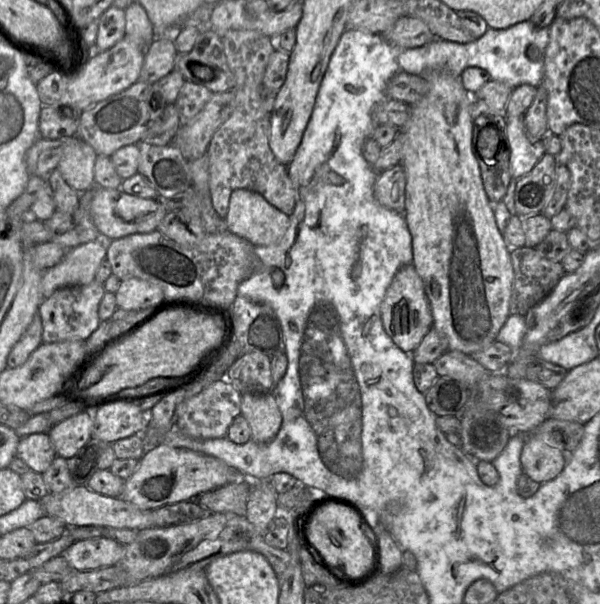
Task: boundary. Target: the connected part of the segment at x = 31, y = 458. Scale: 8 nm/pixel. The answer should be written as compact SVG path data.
M34 433L20 438L16 455L40 474L50 467L57 456L48 433Z

